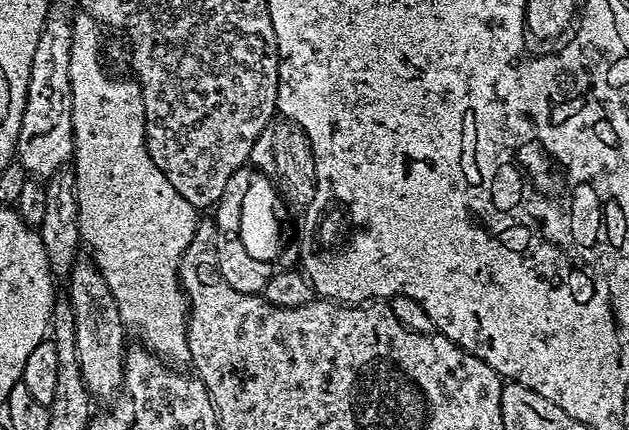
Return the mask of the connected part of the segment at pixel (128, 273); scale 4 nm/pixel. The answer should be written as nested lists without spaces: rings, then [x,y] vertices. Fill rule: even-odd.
[[[77,18],[73,21],[73,160],[77,174],[77,221],[79,222],[81,243],[86,249],[89,247],[88,255],[103,274],[103,278],[115,298],[115,306],[119,308],[119,314],[126,329],[132,335],[134,332],[141,339],[138,341],[150,352],[160,356],[162,360],[173,366],[185,366],[190,363],[189,347],[187,346],[189,306],[184,292],[181,291],[181,279],[177,277],[177,271],[187,246],[191,246],[191,238],[197,229],[199,212],[198,209],[191,206],[191,202],[187,202],[187,198],[183,198],[183,194],[179,194],[179,190],[175,190],[175,186],[171,186],[171,182],[167,182],[163,170],[159,170],[159,166],[155,166],[145,145],[145,111],[143,110],[141,86],[136,79],[116,80],[115,77],[105,73],[105,68],[101,65],[100,31],[102,32],[102,29],[95,20]]]

